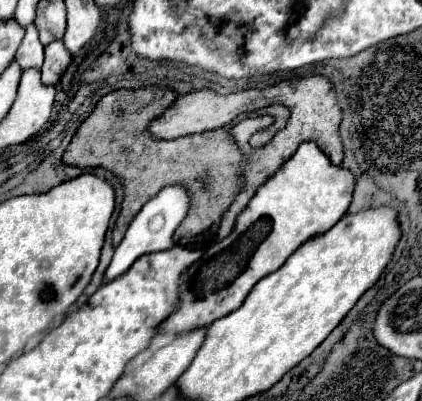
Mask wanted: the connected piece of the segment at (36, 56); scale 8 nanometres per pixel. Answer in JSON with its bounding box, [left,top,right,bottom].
[16,25,44,69]

